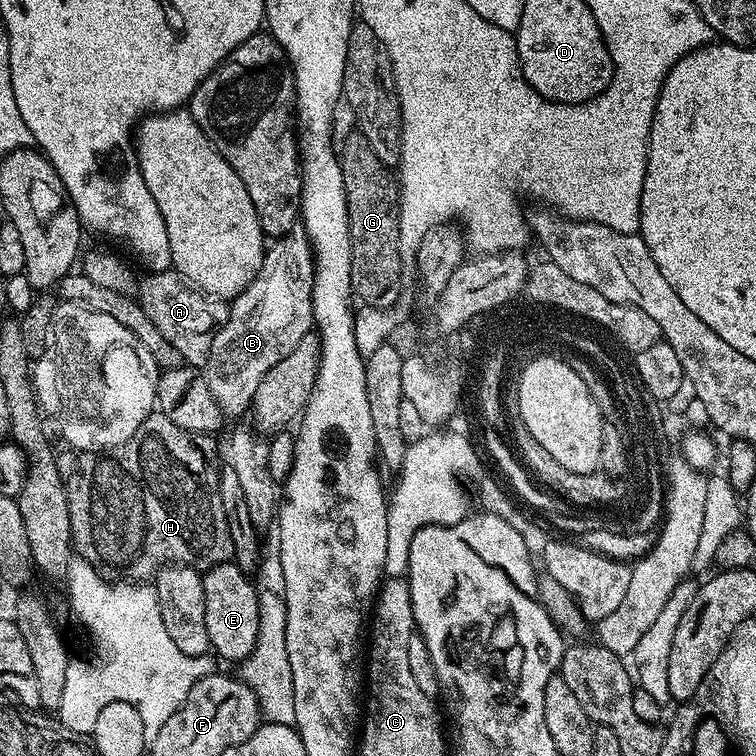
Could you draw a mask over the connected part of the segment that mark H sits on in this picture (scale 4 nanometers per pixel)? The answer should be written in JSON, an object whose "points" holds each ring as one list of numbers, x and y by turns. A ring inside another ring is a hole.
{"points":[[162,414,147,416,131,438,107,454,80,452,76,473,67,481,70,526,75,551,85,560,125,572,136,582,148,582,171,562,207,570,229,563,235,554,219,494,220,468,212,461,212,444,207,435,193,435,174,426]]}

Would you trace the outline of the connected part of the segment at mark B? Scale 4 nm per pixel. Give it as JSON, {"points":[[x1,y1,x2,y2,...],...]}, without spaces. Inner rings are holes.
{"points":[[293,230,273,239,267,245,264,264,254,282,233,296,228,310,228,321,217,330,210,346,208,363,202,375,208,379,210,394,218,402,225,417,232,418,251,405,258,390,258,382,270,366,282,362,302,338,313,331,312,287,314,266,312,248,303,230]]}

